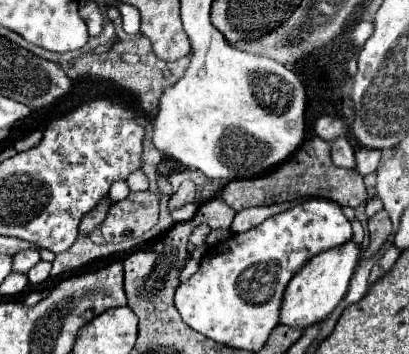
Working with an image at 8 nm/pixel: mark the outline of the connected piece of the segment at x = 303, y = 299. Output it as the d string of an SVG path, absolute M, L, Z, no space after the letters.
M346 242L336 250L326 250L304 264L300 272L290 280L280 308L280 324L290 328L308 328L328 318L328 314L338 306L338 302L346 296L350 278L360 262L360 248L354 242Z

